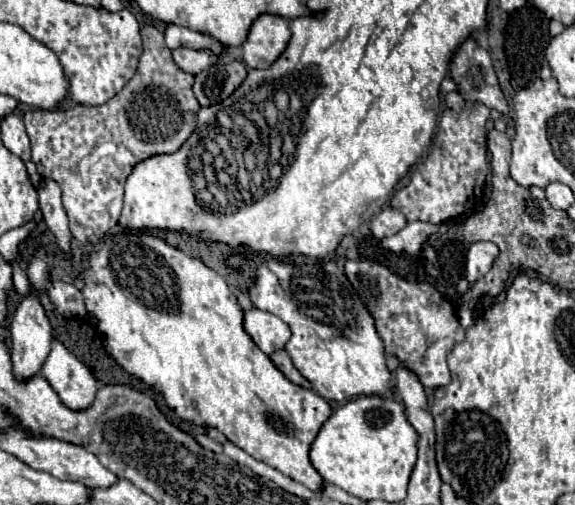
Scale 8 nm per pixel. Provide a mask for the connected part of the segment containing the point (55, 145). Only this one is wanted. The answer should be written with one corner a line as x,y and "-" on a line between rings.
146,25
142,41
144,51
134,77
104,105
58,111
30,109
24,113
24,125
32,141
32,161
40,177
60,183
70,231
82,243
96,245
116,227
122,211
124,181
134,165
158,153
178,151
196,127
200,105
192,93
194,75
174,63
172,51
156,27

